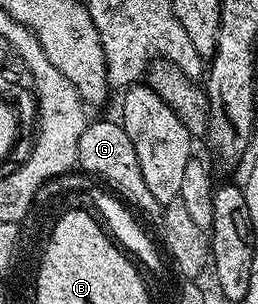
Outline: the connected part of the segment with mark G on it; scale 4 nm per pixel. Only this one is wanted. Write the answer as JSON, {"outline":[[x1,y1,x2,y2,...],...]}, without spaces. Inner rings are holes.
{"outline":[[90,120,89,126,79,135,79,155,77,165,85,168,93,177,98,177,102,186,108,187,117,197,132,207,140,216,153,223,160,222,163,207,155,195,151,195,143,171,139,169,139,155,135,155,135,143,127,139,127,131,116,120],[110,185,110,186,107,186]]}

